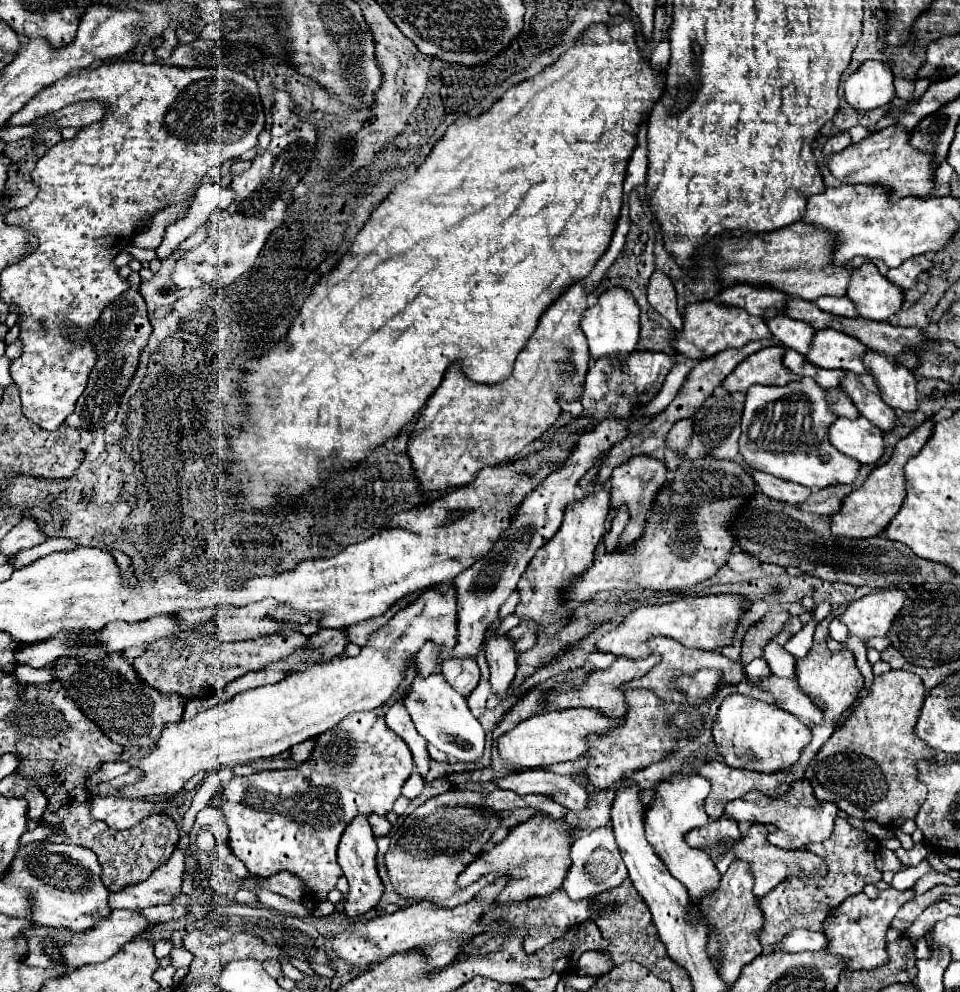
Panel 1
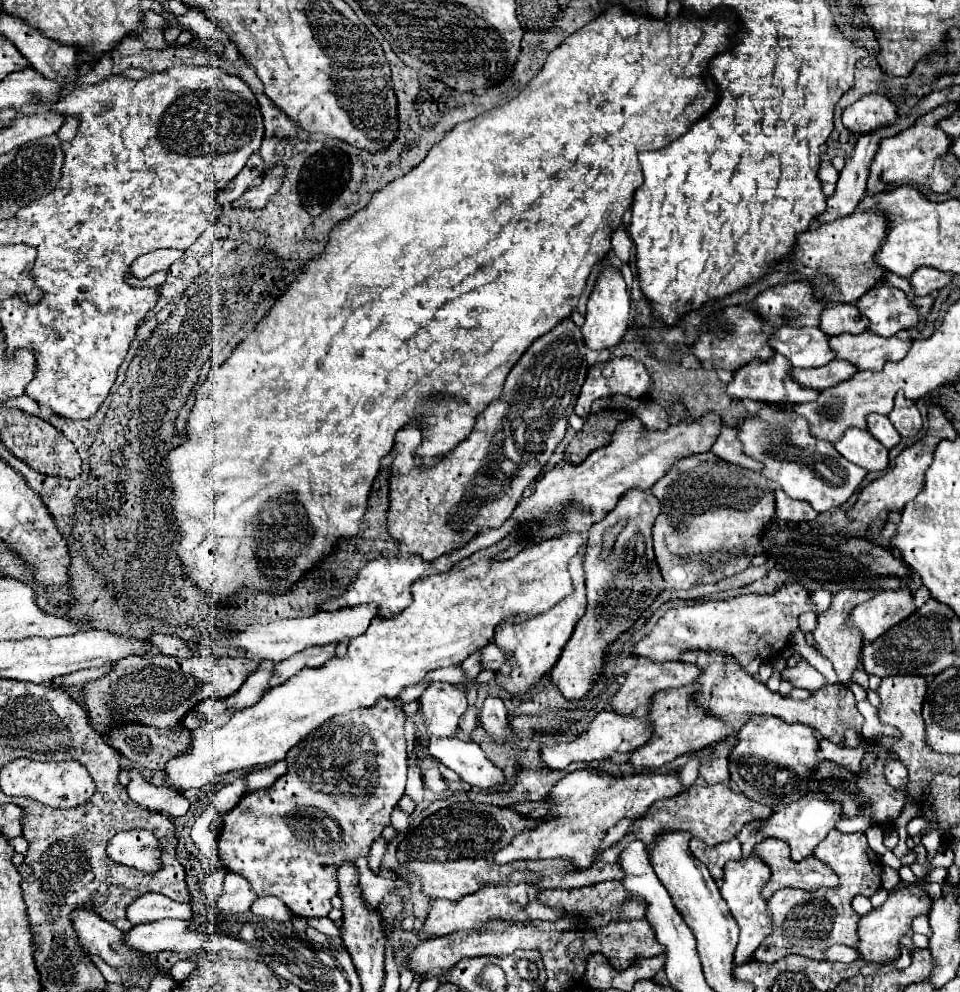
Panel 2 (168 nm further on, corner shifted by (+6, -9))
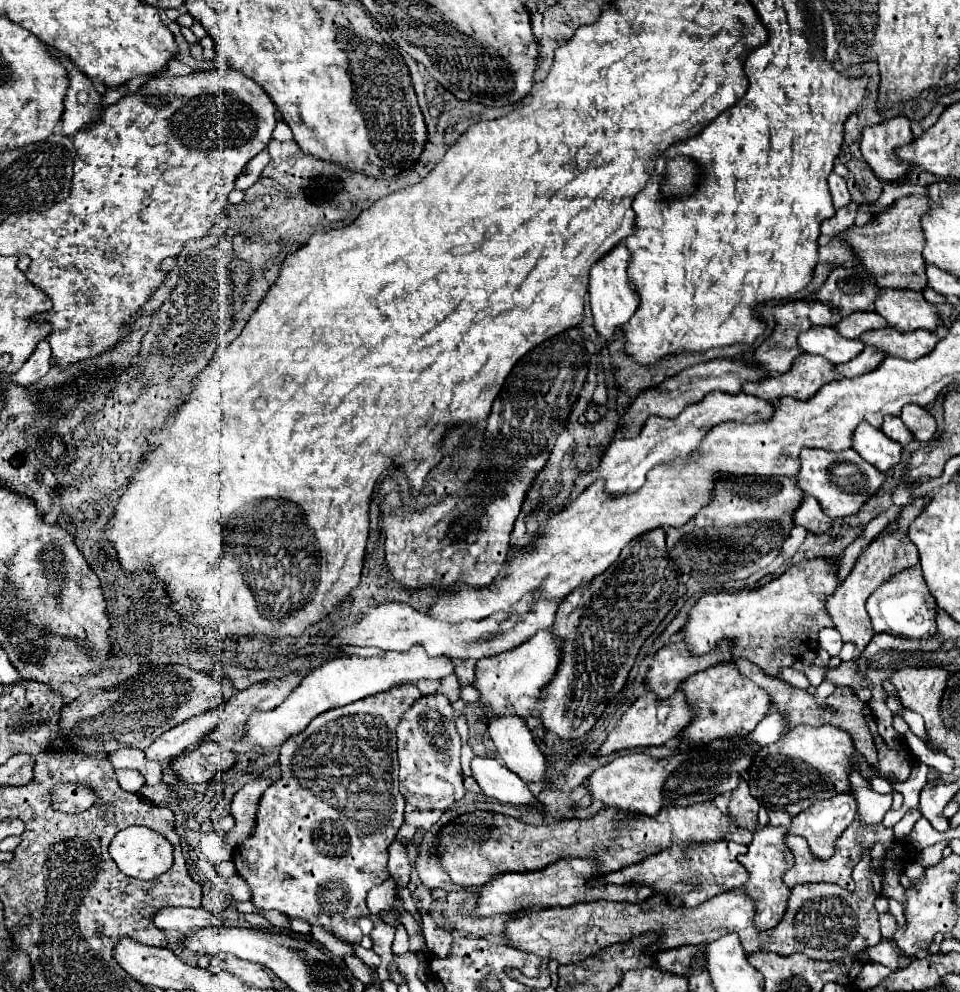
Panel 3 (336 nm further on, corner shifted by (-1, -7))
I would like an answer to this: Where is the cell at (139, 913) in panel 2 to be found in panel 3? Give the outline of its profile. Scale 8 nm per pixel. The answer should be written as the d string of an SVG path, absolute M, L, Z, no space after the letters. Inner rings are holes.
M162 908L154 914L152 922L160 930L174 930L174 932L188 932L190 928L204 928L204 926L220 926L220 918L202 908Z

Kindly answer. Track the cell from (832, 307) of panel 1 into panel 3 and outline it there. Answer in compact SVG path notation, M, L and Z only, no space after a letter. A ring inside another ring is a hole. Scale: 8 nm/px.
M852 312L850 316L842 318L834 328L844 338L858 338L862 332L876 330L876 328L886 328L886 326L888 326L886 320L876 312Z

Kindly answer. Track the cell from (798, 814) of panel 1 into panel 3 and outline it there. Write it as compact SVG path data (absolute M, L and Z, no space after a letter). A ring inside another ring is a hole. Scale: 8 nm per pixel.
M836 794L830 800L818 800L792 818L790 834L806 838L814 858L830 858L834 840L854 822L856 800L852 794Z

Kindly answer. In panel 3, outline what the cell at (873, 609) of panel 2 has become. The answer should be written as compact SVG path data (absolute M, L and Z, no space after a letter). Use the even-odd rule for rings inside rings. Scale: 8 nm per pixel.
M908 568L896 576L892 576L884 586L876 588L874 594L866 602L866 610L872 618L874 632L900 634L908 638L930 638L936 634L936 600L928 592L922 572L916 568Z

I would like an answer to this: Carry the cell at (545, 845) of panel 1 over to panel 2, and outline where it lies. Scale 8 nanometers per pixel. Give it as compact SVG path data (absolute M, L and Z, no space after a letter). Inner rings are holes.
M597 768L575 770L567 774L549 794L551 802L551 822L539 824L535 830L521 832L515 840L501 848L495 854L497 864L507 864L513 860L537 860L537 858L567 858L577 868L587 868L593 864L597 856L597 848L601 848L603 838L609 828L613 828L619 820L631 818L639 820L645 816L647 808L663 798L671 798L687 790L679 782L679 772L645 772L631 776L611 776Z

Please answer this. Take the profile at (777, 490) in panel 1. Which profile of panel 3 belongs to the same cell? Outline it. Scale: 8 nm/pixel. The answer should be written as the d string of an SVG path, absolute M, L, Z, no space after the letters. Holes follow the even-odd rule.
M810 496L802 498L802 502L794 510L792 518L794 518L794 524L804 526L810 532L826 532L832 526L832 520L826 518L822 508L818 506L818 500L810 498Z

